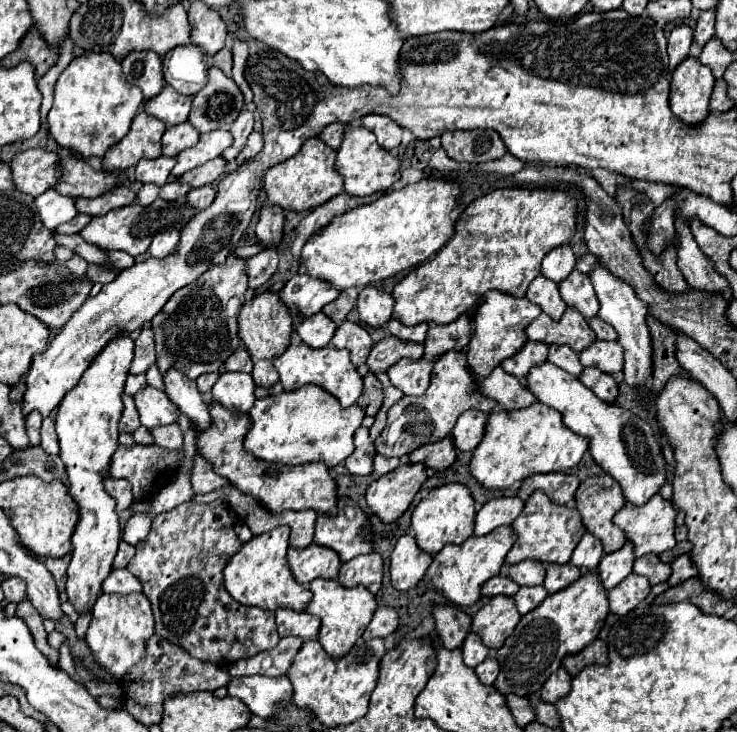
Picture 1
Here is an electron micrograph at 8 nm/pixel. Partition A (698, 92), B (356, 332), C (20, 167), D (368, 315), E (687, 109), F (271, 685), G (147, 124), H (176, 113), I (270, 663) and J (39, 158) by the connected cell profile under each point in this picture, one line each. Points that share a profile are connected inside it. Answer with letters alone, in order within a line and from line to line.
A E
B
C J
D
F
G
H
I

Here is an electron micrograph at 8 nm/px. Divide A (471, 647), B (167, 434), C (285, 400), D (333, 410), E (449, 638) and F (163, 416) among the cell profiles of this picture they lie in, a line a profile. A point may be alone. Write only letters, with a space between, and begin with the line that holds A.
A
B
C D
E
F

